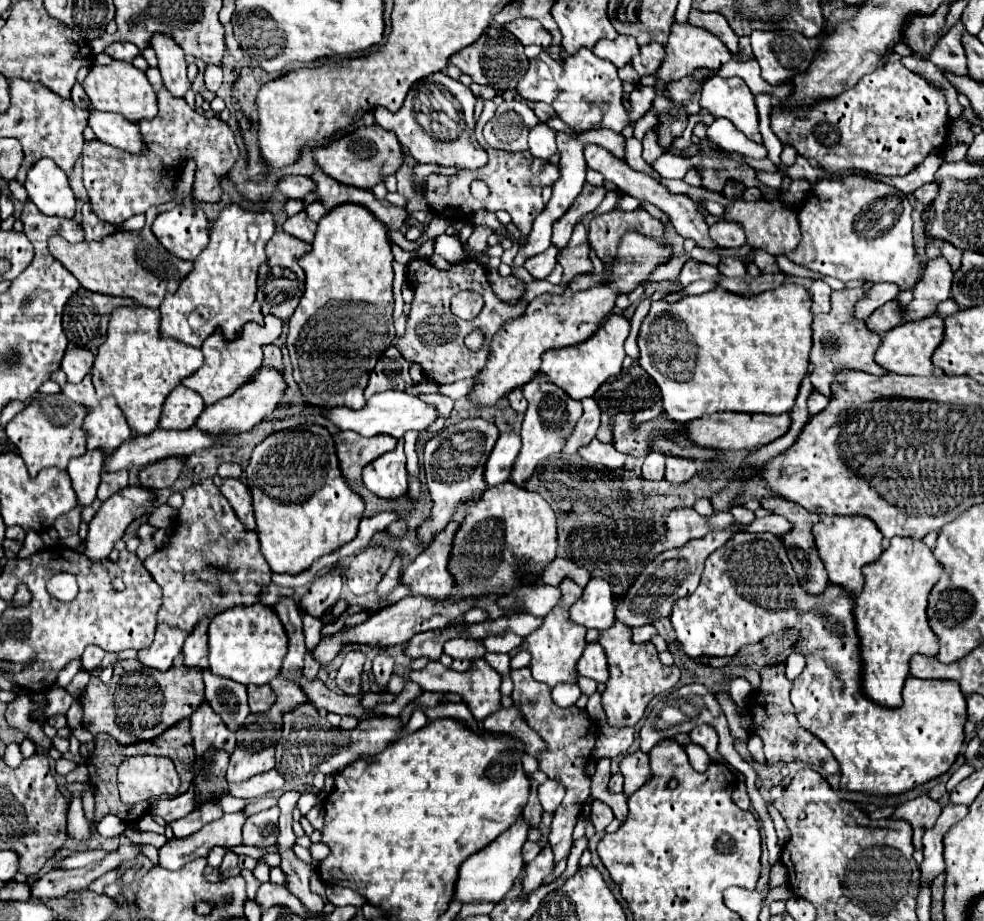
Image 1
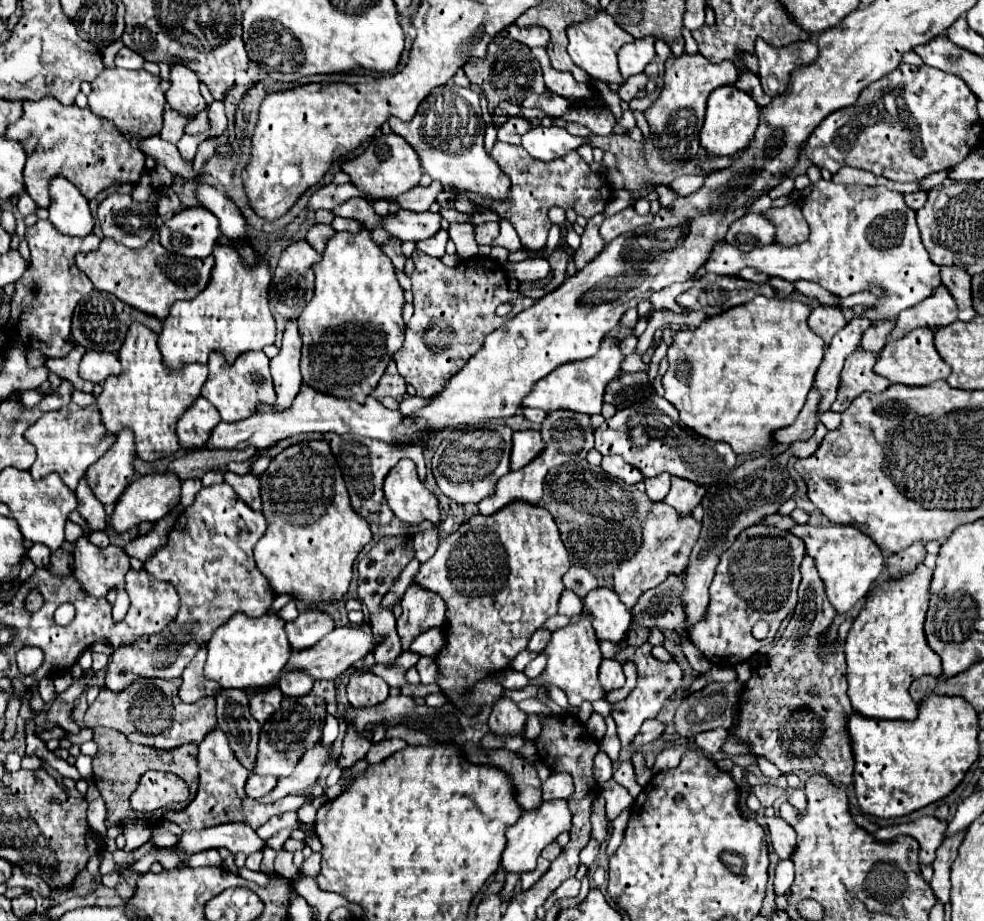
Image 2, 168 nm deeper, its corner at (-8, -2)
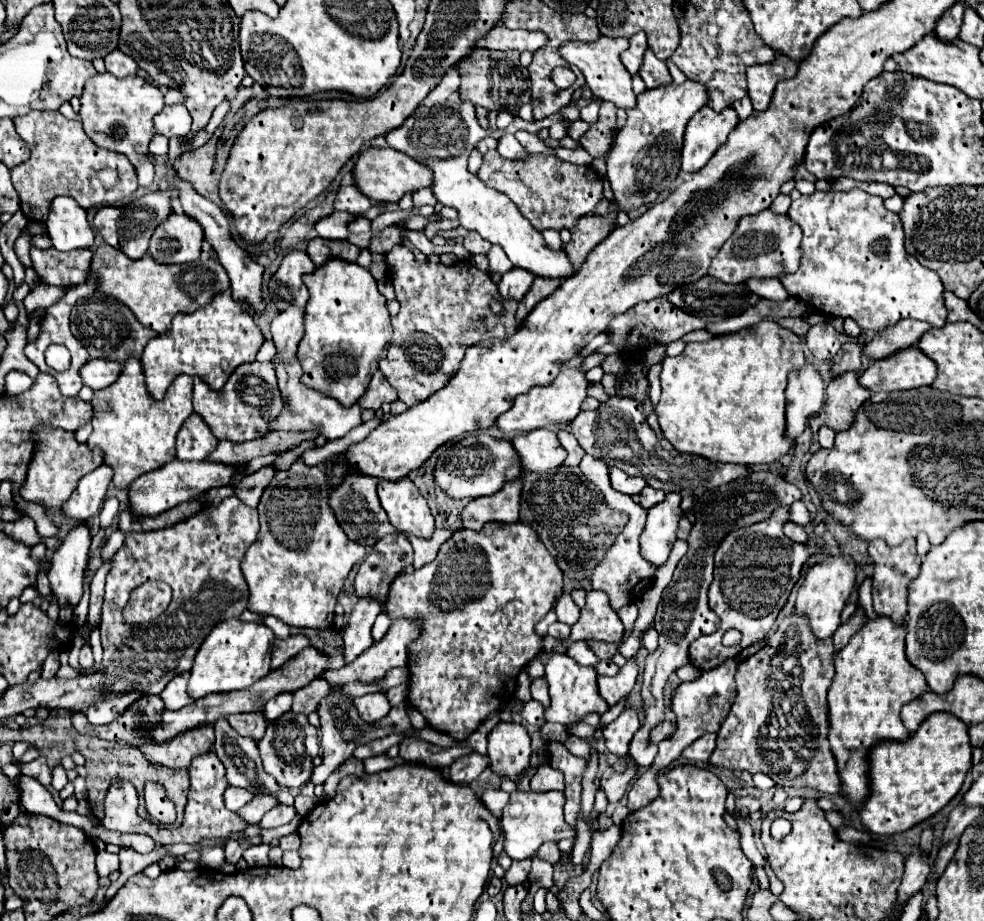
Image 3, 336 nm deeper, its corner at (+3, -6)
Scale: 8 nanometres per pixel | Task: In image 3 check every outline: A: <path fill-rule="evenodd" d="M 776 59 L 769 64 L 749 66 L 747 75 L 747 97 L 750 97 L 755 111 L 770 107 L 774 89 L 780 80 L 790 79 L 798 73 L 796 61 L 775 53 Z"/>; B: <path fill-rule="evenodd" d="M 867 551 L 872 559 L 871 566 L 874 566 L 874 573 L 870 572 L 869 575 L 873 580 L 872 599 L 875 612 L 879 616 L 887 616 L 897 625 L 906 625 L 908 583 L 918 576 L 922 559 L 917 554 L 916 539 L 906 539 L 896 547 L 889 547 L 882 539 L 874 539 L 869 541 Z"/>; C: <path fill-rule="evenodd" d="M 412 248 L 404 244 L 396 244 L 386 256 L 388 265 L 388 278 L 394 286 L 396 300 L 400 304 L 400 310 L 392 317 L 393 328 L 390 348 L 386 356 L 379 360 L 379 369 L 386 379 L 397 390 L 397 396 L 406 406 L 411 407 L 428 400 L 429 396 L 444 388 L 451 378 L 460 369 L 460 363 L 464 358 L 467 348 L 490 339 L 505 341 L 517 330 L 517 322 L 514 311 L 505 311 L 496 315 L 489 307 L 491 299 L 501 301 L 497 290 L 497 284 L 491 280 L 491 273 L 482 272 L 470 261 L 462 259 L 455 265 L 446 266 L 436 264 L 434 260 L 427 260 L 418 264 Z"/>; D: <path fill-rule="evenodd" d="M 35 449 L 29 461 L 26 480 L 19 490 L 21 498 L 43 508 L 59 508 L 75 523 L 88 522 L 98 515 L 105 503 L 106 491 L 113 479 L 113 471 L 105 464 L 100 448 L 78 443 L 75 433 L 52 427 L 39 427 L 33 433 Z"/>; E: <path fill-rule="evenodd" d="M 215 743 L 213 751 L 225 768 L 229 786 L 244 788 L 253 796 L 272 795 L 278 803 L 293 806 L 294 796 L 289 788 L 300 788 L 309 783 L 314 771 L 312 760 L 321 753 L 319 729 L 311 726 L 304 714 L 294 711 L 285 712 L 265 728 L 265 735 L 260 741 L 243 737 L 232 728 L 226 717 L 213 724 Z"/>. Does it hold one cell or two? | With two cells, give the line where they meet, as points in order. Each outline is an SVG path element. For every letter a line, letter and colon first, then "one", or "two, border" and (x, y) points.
A: one
B: one
C: one
D: two, border (104, 464), (89, 471), (76, 484), (75, 489), (60, 508)
E: two, border (257, 741), (256, 745), (262, 767), (281, 786), (288, 788)

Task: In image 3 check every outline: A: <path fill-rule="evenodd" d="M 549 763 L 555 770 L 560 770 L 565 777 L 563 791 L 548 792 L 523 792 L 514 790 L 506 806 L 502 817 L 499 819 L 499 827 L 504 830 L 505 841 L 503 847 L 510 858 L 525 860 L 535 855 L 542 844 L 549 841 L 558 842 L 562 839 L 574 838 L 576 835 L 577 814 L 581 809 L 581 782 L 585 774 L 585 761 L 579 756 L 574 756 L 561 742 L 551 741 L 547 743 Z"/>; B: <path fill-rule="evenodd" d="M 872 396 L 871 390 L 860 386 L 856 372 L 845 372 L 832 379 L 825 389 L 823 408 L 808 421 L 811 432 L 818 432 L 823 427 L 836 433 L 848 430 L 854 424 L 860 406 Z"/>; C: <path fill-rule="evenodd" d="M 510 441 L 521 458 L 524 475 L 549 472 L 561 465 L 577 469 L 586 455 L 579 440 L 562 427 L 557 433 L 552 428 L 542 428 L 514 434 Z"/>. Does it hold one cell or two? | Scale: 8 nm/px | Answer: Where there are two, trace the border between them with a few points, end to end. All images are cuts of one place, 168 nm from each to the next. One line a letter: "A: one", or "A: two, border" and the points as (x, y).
A: two, border (563, 791), (564, 805), (562, 810), (564, 820), (574, 827)
B: one
C: two, border (557, 433), (557, 438), (566, 453), (563, 464)

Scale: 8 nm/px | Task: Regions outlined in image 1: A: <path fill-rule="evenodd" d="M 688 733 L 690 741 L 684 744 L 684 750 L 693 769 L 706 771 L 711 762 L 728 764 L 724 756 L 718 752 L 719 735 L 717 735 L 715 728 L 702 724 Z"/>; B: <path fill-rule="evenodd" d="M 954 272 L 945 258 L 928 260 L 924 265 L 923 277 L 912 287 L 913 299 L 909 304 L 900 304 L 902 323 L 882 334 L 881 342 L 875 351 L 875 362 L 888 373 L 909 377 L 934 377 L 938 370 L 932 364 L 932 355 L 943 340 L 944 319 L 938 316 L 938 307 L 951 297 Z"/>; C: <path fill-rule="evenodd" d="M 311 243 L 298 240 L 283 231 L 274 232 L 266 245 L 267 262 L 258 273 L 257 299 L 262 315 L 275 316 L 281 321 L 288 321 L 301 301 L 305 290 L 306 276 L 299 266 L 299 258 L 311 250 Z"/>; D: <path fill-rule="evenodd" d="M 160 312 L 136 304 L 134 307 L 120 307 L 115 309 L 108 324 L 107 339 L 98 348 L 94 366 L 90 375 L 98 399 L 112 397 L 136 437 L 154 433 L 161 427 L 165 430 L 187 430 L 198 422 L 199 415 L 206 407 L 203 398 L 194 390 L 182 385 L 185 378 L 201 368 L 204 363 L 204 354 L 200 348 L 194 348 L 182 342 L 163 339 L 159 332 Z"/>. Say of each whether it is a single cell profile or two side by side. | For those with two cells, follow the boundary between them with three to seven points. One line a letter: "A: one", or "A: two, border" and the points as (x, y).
A: two, border (689, 741), (698, 744), (712, 761)
B: two, border (937, 315), (931, 314), (918, 320), (903, 322)
C: one
D: two, border (181, 385), (177, 385), (162, 403), (158, 420), (159, 426)

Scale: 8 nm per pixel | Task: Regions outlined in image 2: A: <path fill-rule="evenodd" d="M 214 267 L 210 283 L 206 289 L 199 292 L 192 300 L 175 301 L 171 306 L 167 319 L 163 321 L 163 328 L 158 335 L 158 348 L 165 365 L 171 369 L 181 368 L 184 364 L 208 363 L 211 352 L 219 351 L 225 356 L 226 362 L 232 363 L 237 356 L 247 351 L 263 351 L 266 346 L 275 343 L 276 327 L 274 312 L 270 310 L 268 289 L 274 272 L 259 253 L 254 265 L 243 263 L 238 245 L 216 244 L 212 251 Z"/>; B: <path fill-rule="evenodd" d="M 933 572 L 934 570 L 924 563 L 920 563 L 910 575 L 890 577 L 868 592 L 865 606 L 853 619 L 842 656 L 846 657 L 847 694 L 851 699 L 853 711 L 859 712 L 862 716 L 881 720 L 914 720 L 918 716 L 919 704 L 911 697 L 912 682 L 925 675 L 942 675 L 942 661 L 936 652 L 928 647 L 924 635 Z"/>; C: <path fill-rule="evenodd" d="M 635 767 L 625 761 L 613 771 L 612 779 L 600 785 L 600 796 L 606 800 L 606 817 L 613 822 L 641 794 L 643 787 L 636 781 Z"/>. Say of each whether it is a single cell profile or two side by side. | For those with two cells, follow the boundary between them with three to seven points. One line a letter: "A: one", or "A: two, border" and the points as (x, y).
A: one
B: one
C: two, border (612, 779), (622, 785), (634, 798)

